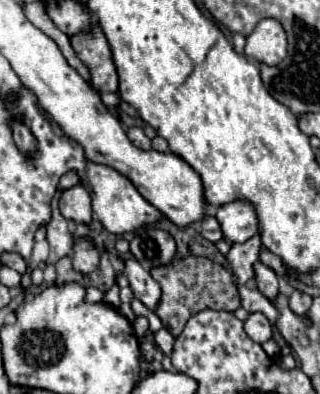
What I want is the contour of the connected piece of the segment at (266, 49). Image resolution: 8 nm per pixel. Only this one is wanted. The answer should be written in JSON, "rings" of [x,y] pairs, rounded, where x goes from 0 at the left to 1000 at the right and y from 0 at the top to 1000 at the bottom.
{"rings":[[[819,48],[769,99],[769,145],[863,170],[894,145],[894,84],[863,48]]]}

